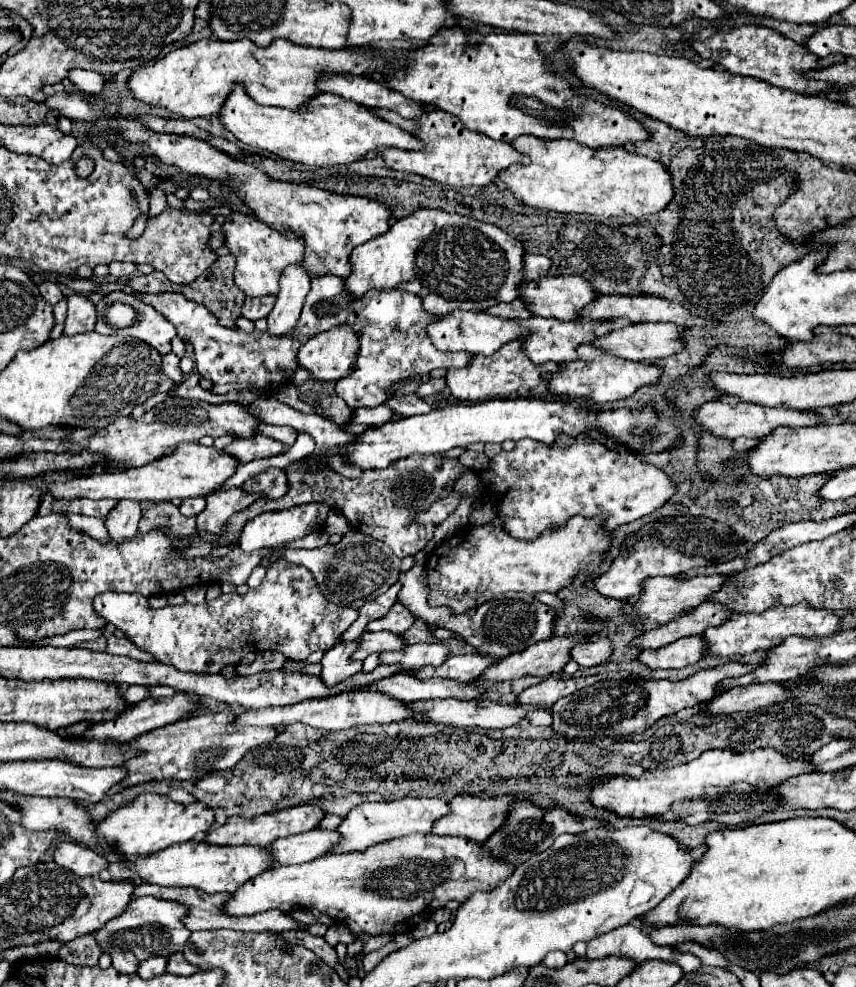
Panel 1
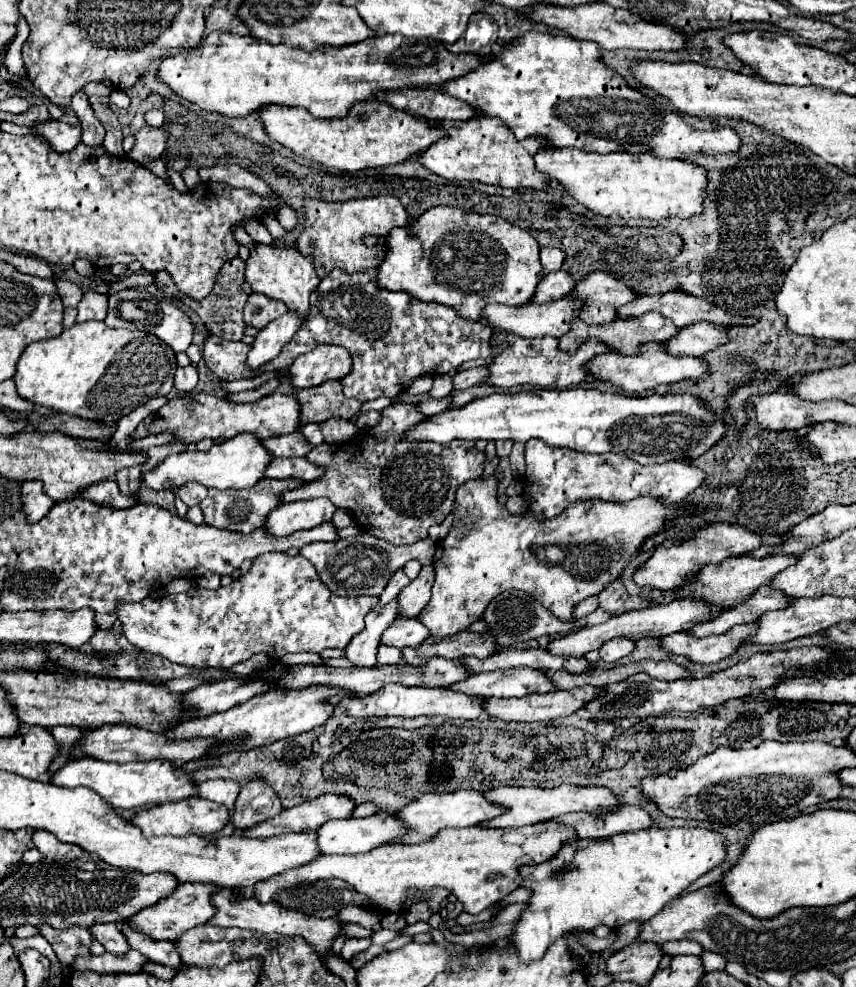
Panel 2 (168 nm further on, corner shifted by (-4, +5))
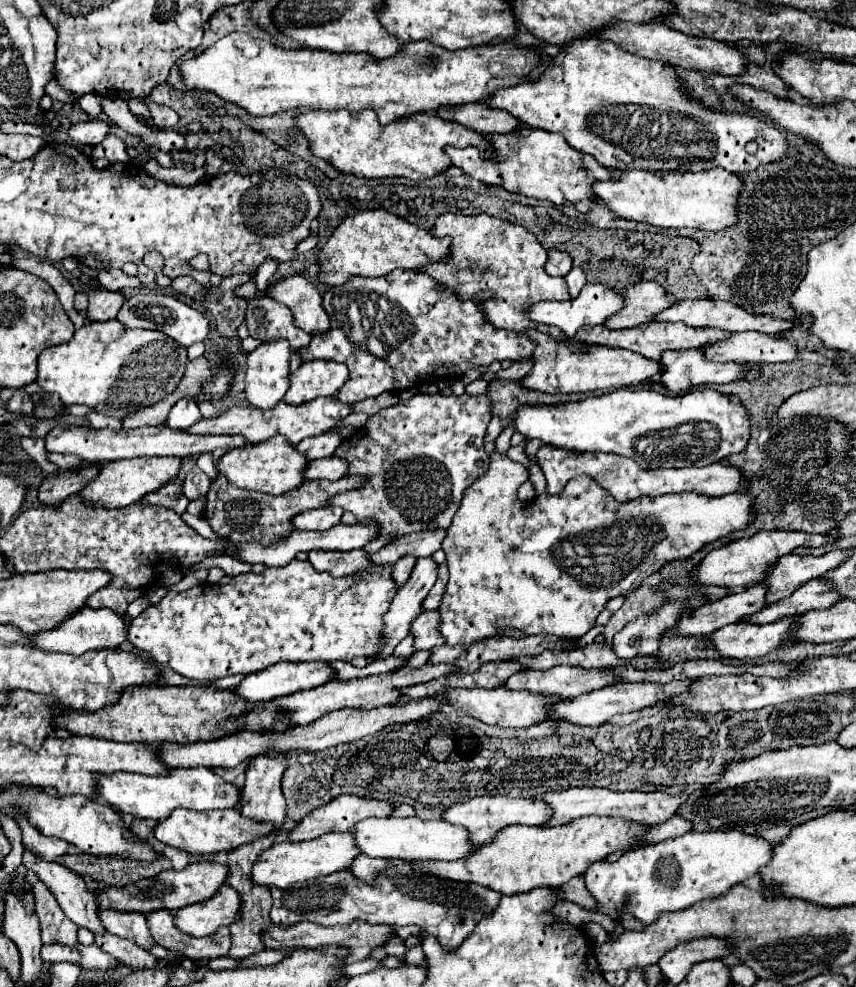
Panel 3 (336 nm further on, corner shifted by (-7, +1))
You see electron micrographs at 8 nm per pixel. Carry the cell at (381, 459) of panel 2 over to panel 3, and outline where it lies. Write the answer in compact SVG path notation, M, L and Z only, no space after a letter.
M415 395L405 403L397 403L391 409L381 409L377 415L369 417L367 425L363 427L363 435L353 435L345 439L345 449L339 449L343 459L349 463L347 477L359 475L363 477L363 487L337 493L331 497L331 505L339 505L345 511L351 511L361 525L375 523L377 537L395 535L389 543L397 541L403 535L413 531L429 529L449 529L455 511L459 509L461 491L483 477L489 469L489 455L483 449L483 437L487 425L491 421L491 407L485 395Z

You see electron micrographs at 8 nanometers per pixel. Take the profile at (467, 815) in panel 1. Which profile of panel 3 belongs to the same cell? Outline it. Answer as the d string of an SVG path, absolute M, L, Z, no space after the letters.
M571 787L561 793L543 793L539 797L543 803L551 807L551 819L543 823L543 827L555 827L569 823L579 817L619 817L625 821L635 821L643 825L655 825L661 821L667 821L671 815L675 815L677 807L685 801L685 795L667 795L663 791L655 793L641 793L641 791L613 791L613 789L601 789L601 787Z

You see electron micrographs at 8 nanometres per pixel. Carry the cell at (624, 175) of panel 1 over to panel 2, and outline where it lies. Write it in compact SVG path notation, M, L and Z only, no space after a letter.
M544 149L536 155L536 167L550 175L552 181L560 183L568 189L568 193L580 201L590 211L604 215L604 217L622 217L622 219L666 219L666 217L680 217L688 219L702 213L704 197L706 197L706 169L682 159L660 159L652 153L586 153L580 149Z

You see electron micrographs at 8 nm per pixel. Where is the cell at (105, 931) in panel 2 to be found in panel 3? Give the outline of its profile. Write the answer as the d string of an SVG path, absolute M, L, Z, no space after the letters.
M29 851L23 853L23 865L25 869L31 869L39 875L39 879L49 887L49 891L59 901L63 913L73 923L89 929L91 933L105 933L103 923L95 909L95 901L91 901L91 891L77 873L57 863L39 861L39 857L35 857Z

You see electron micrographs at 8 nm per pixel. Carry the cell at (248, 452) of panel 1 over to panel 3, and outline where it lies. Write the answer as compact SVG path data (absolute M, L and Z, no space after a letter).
M327 431L319 437L307 437L307 441L301 441L295 445L299 453L303 453L307 459L321 459L331 457L333 451L339 447L341 437L337 431Z

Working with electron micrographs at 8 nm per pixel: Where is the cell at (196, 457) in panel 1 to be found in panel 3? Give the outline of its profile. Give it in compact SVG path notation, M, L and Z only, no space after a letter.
M275 435L263 443L243 445L239 449L227 451L215 463L215 469L217 469L217 475L225 477L231 485L239 485L239 487L251 489L251 491L279 495L279 493L287 493L287 489L295 489L295 485L301 485L305 481L303 479L305 463L307 463L307 459L303 455L299 455L299 451L295 451L295 447L291 447L291 443L285 437Z

